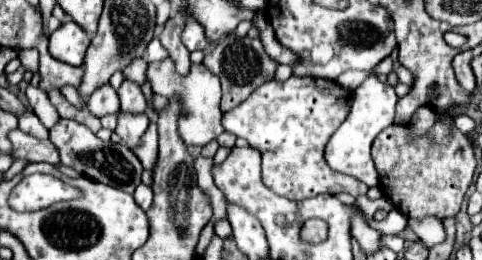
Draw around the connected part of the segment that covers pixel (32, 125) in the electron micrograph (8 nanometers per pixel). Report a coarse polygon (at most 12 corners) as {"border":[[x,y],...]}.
{"border":[[30,109],[18,113],[18,127],[46,139],[48,129]]}

